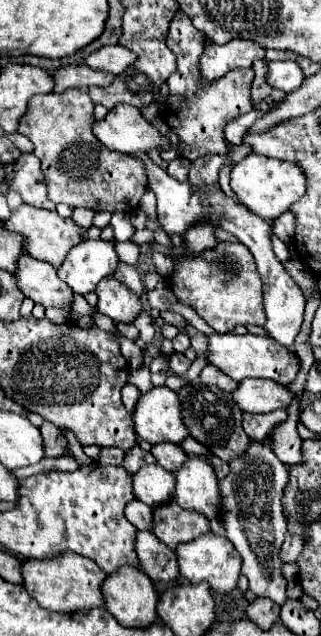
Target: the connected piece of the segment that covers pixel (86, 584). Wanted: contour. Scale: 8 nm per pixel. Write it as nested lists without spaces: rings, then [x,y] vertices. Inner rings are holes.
[[[62,552],[52,558],[24,560],[20,564],[20,572],[22,572],[22,586],[28,590],[30,598],[34,598],[46,610],[72,614],[78,610],[98,608],[104,602],[100,592],[100,580],[104,580],[106,574],[92,560],[80,554]]]

